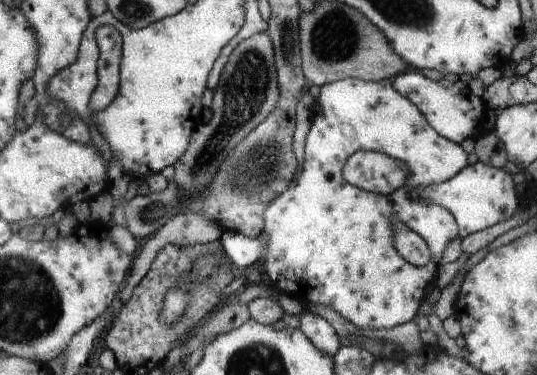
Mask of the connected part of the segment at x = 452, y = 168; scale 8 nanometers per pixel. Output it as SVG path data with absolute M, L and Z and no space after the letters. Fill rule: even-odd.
M343 78L342 80L328 83L320 87L319 98L312 103L309 110L311 127L306 136L305 159L303 159L303 163L301 163L301 173L297 173L297 177L291 180L291 183L287 185L287 189L267 205L267 209L265 209L265 213L263 213L263 231L261 231L255 239L247 239L247 237L239 236L236 233L223 232L219 241L221 241L225 253L229 255L229 259L231 259L236 270L241 271L253 263L260 264L263 271L266 271L267 275L271 278L272 286L276 292L290 293L295 299L305 302L306 305L313 302L317 305L321 304L325 307L329 307L333 309L333 311L340 313L342 317L345 317L349 323L352 323L358 329L393 329L393 327L407 323L407 321L411 321L415 318L419 307L421 307L421 303L427 298L425 288L427 285L433 284L435 277L437 277L437 270L442 263L445 247L447 247L453 239L458 237L457 222L447 209L443 209L441 205L435 205L435 203L429 203L429 205L417 203L417 201L411 197L411 191L413 191L415 187L429 187L429 185L432 184L445 183L452 177L455 177L457 173L461 173L461 171L469 165L468 153L466 153L460 145L439 135L439 133L429 125L427 118L419 109L417 109L409 99L403 97L398 91L395 91L389 79L370 82L357 78ZM358 151L375 151L383 153L383 155L389 155L389 157L393 157L393 159L397 159L397 161L401 161L401 163L407 167L407 171L409 171L409 177L407 177L405 185L395 191L395 193L391 193L391 195L383 195L368 192L347 183L347 181L343 179L343 166L348 156ZM399 222L406 225L411 231L418 233L425 240L425 243L427 243L429 251L431 251L431 260L427 265L423 267L415 266L403 259L395 249L393 243L395 234L393 224L398 224Z

